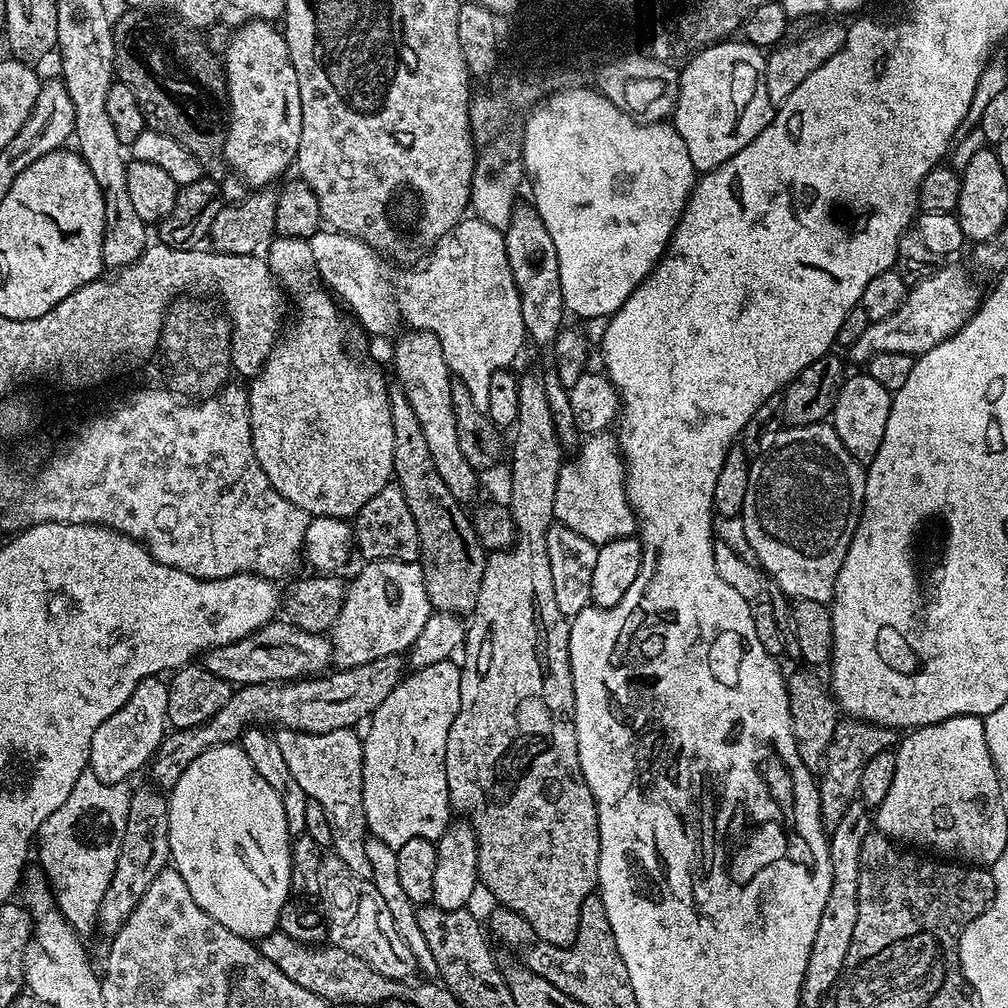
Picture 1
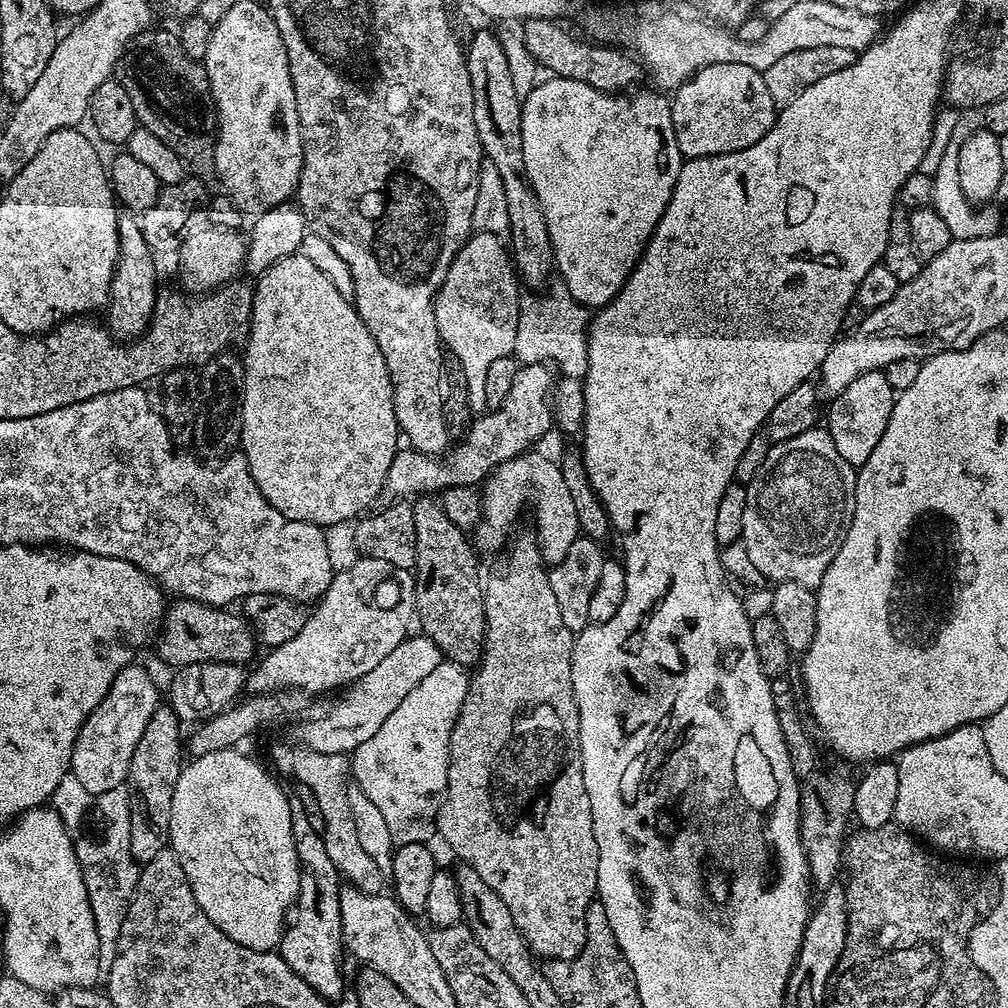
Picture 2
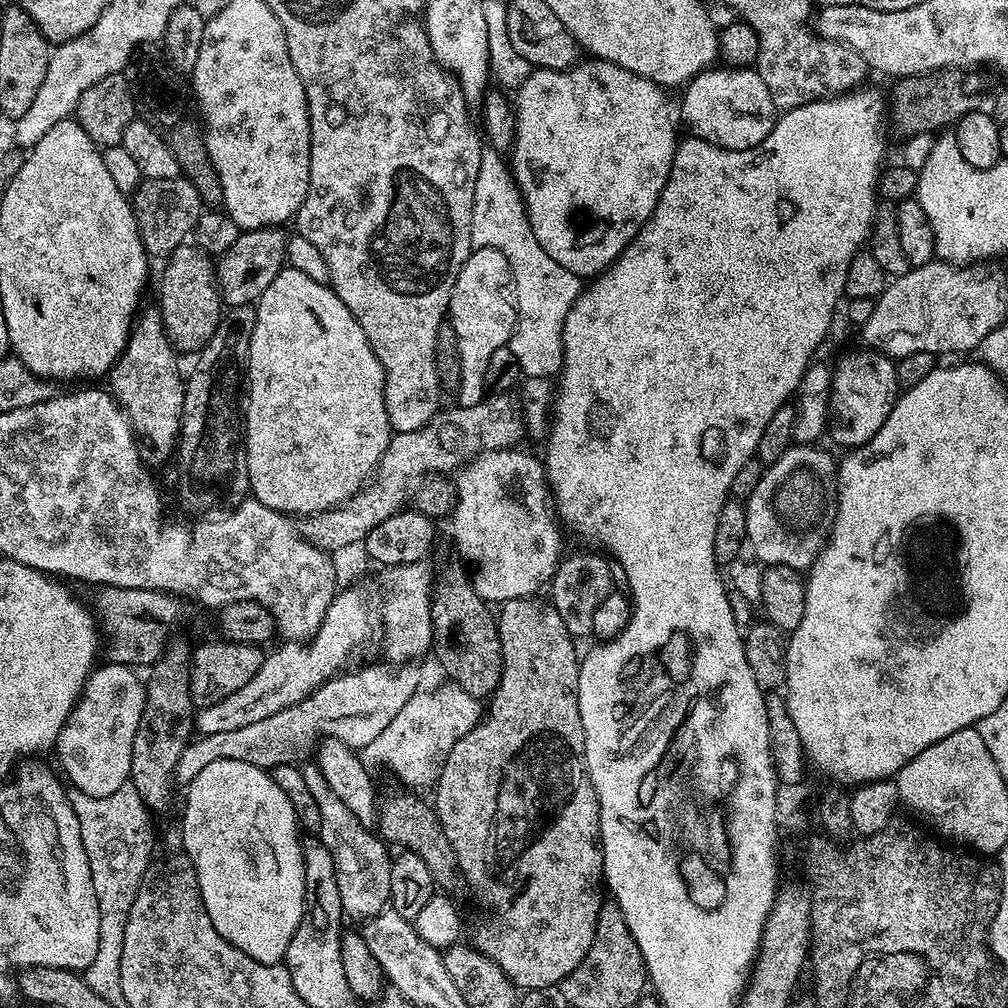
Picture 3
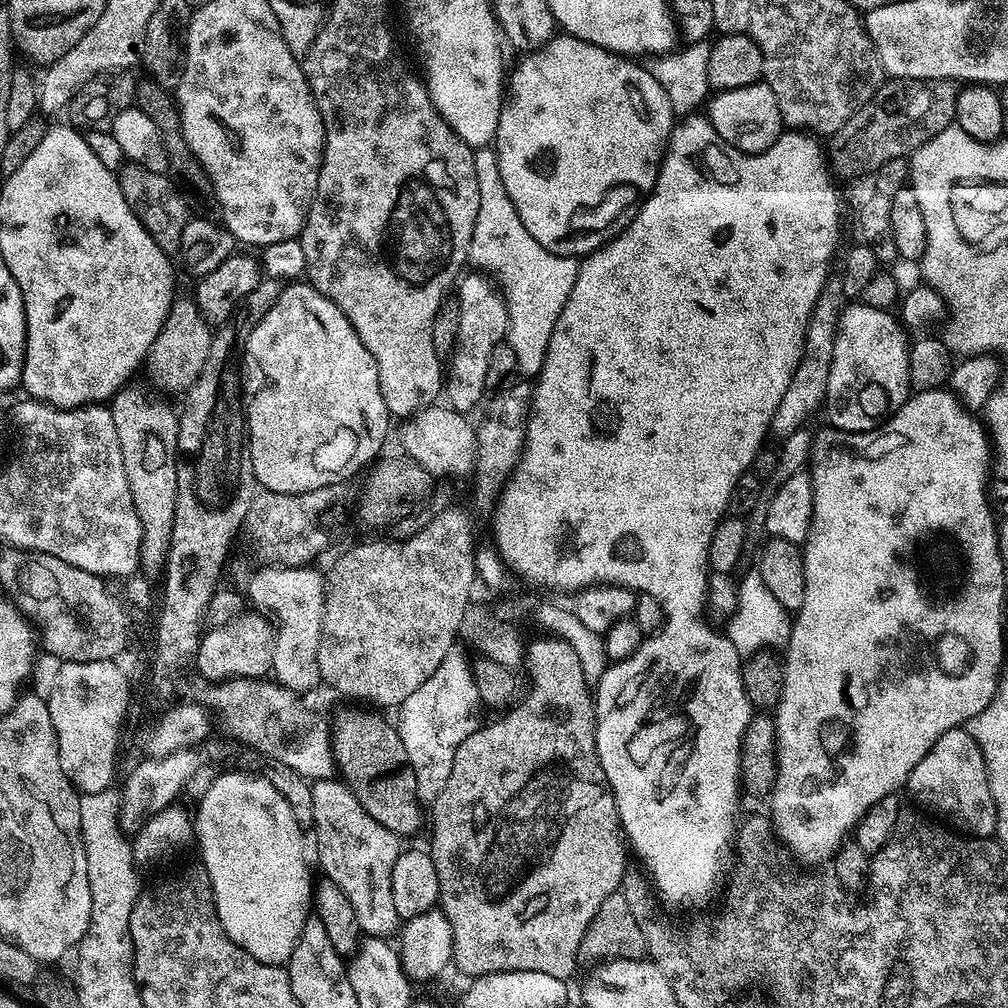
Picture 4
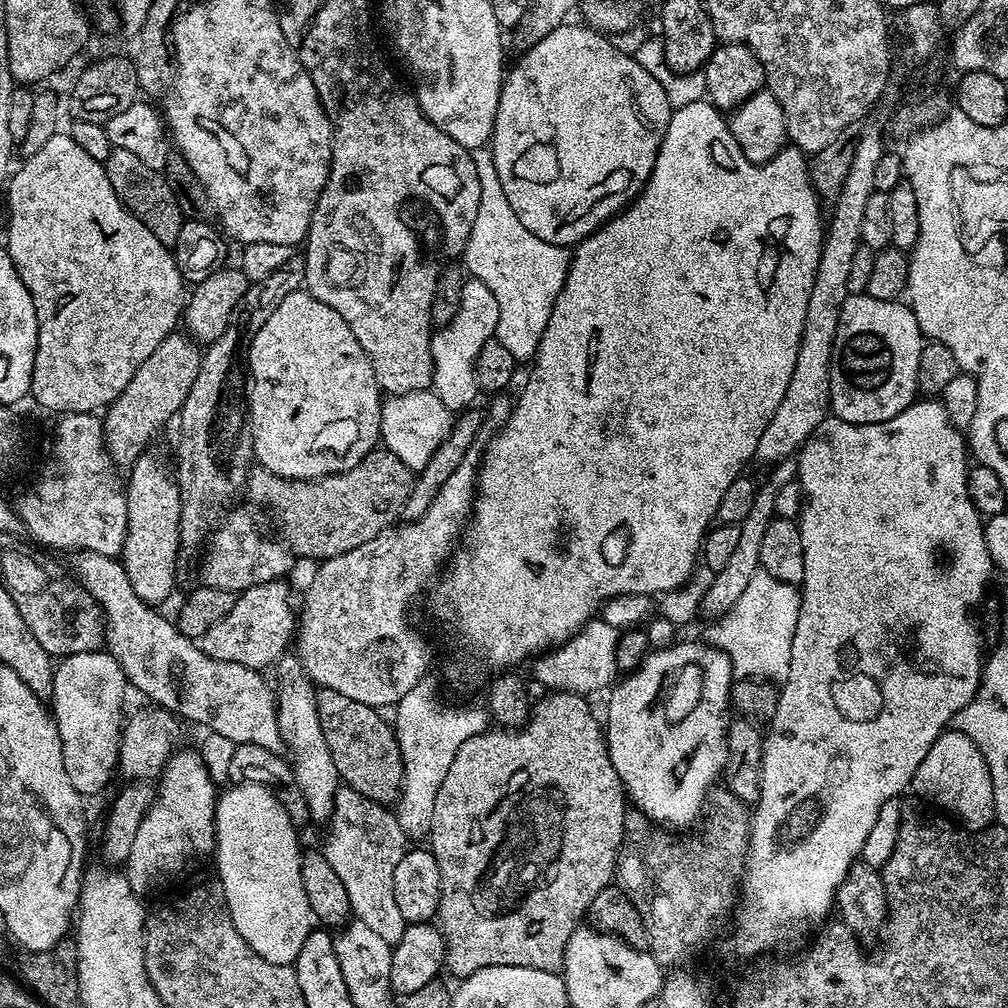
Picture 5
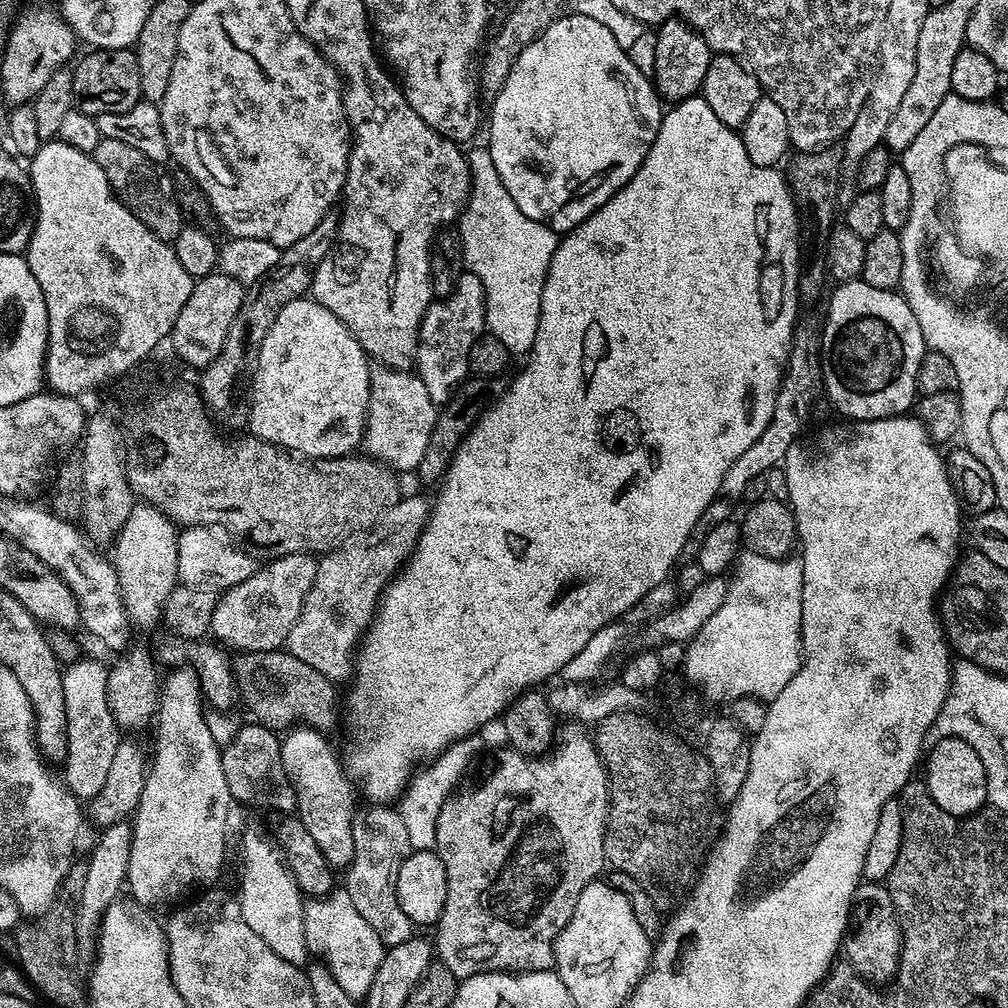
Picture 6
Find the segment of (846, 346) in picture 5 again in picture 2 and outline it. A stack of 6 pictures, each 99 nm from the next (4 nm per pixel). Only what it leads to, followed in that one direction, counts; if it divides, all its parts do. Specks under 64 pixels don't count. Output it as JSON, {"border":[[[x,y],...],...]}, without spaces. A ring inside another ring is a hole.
{"border":[[[878,371],[854,378],[854,382],[850,382],[850,386],[846,386],[846,390],[842,390],[842,394],[838,394],[838,398],[827,405],[826,431],[838,454],[842,454],[846,462],[859,466],[866,462],[866,458],[870,458],[874,446],[878,446],[878,438],[882,438],[882,433],[886,430],[886,422],[890,422],[890,410],[895,401],[896,396],[890,382],[886,382],[883,371]]]}

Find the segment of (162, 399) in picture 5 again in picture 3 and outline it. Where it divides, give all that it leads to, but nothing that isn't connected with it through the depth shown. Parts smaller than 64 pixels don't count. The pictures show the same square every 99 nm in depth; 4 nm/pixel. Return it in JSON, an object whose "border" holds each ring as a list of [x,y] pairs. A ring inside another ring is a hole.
{"border":[[[185,242],[163,261],[164,269],[160,272],[160,317],[164,320],[164,332],[172,342],[173,348],[181,353],[199,353],[213,343],[222,319],[222,297],[216,287],[216,265],[213,257],[192,242]]]}

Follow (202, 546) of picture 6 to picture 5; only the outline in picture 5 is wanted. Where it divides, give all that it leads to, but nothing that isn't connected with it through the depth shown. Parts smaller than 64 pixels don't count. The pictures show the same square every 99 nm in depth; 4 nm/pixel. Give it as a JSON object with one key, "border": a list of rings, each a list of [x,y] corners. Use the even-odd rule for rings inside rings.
{"border":[[[251,507],[235,508],[223,517],[222,523],[203,545],[204,561],[200,564],[199,583],[206,588],[239,594],[250,590],[250,586],[285,577],[285,573],[292,568],[294,557],[275,535],[272,537],[264,533],[264,528],[260,525],[259,518],[251,512]]]}

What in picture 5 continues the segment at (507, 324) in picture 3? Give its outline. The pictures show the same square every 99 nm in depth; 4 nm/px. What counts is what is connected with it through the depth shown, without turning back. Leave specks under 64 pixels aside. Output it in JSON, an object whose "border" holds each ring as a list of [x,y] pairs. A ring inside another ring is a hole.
{"border":[[[465,279],[462,286],[462,298],[458,302],[458,312],[449,324],[437,327],[432,334],[432,386],[431,391],[454,414],[460,414],[463,408],[468,408],[478,397],[476,386],[476,359],[486,346],[486,342],[493,339],[498,324],[498,302],[494,302],[494,294],[490,294],[486,282],[481,280]]]}

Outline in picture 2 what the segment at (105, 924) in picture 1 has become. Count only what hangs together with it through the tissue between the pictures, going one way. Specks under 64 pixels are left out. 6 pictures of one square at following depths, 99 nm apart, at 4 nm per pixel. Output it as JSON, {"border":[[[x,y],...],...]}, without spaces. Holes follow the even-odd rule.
{"border":[[[170,706],[157,707],[156,713],[146,724],[146,731],[134,746],[134,758],[130,758],[130,770],[126,787],[130,802],[130,854],[141,865],[149,864],[162,850],[169,847],[168,831],[170,830],[170,806],[174,802],[174,786],[178,786],[182,759],[182,736],[180,740],[182,722],[174,714]]]}

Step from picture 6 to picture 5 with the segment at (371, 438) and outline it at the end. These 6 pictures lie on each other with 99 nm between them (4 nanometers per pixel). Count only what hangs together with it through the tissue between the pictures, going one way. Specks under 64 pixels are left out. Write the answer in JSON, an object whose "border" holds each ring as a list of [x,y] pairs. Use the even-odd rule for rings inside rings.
{"border":[[[431,390],[411,392],[401,396],[389,395],[380,406],[380,438],[383,447],[402,458],[406,466],[421,470],[431,460],[431,455],[442,446],[454,425],[454,413]]]}

